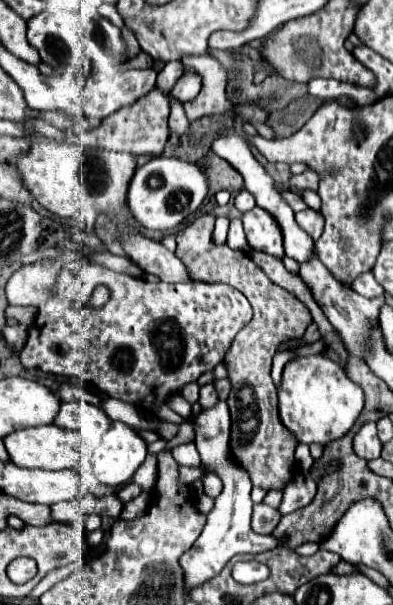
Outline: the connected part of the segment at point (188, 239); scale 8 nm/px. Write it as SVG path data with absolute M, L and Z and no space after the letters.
M201 215L199 219L195 219L191 225L187 225L185 229L177 231L175 233L175 241L177 241L177 257L185 263L189 275L193 277L193 281L205 281L205 283L225 283L225 285L233 285L235 289L239 289L251 303L253 307L253 319L251 323L241 329L241 333L235 337L231 349L227 351L225 355L225 367L229 371L229 379L231 379L231 385L233 385L233 395L237 395L243 387L249 387L255 395L255 399L229 399L229 409L231 409L231 439L229 439L229 451L233 453L233 459L249 473L249 479L253 481L255 487L261 487L265 491L271 491L271 489L285 489L285 485L289 481L293 481L301 469L295 461L295 447L297 447L297 439L281 425L279 417L277 417L277 389L271 381L271 359L273 355L277 353L277 349L289 341L289 339L301 339L305 329L309 327L309 323L313 321L311 319L311 313L309 309L299 301L295 299L289 291L285 291L283 287L275 285L253 261L247 253L243 251L233 251L229 249L227 245L219 245L215 247L213 241L211 241L211 235L213 235L213 225L215 225L215 217L213 215Z

